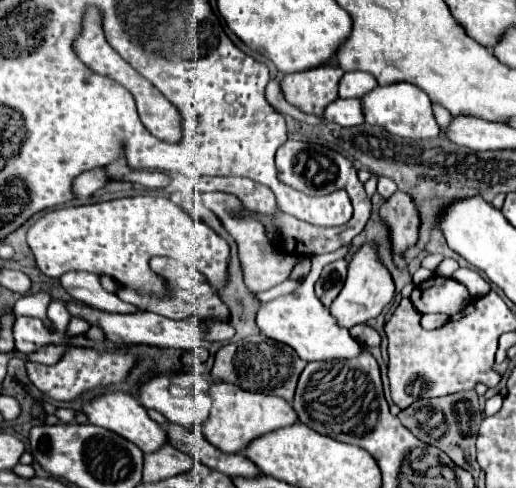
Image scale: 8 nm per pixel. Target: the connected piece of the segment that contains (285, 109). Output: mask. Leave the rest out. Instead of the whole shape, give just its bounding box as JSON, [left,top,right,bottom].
[265,77,311,123]

